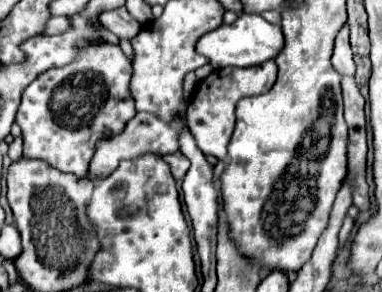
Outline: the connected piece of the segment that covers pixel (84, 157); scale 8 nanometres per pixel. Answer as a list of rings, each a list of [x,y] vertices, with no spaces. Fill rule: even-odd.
[[[81,41],[77,45],[75,61],[63,67],[43,71],[23,91],[21,105],[17,111],[17,123],[23,131],[23,155],[43,159],[63,173],[73,173],[77,177],[83,177],[83,173],[87,175],[87,165],[95,153],[95,141],[99,137],[121,133],[125,123],[137,113],[133,97],[129,95],[129,81],[131,61],[125,57],[119,45],[111,45],[107,41]],[[83,107],[101,107],[89,127],[83,127],[81,123]]]

